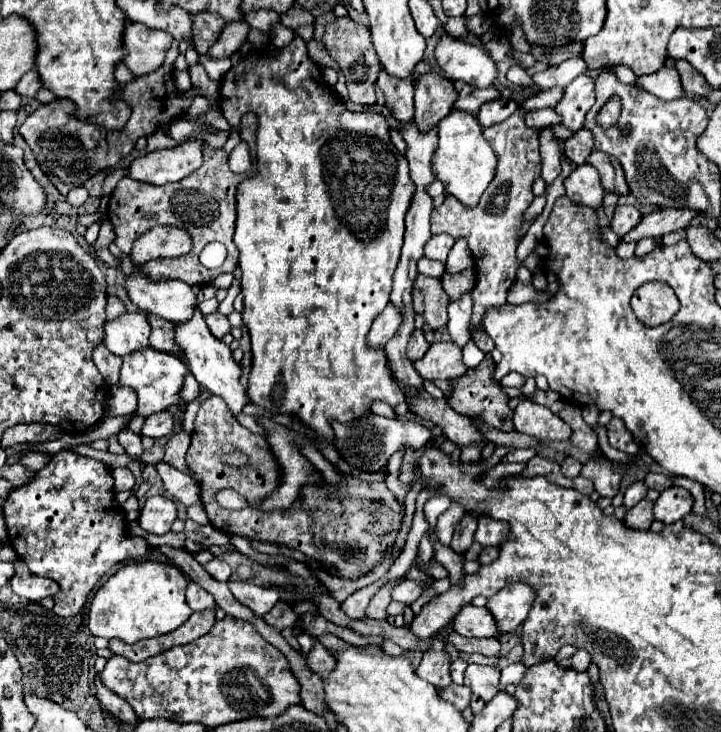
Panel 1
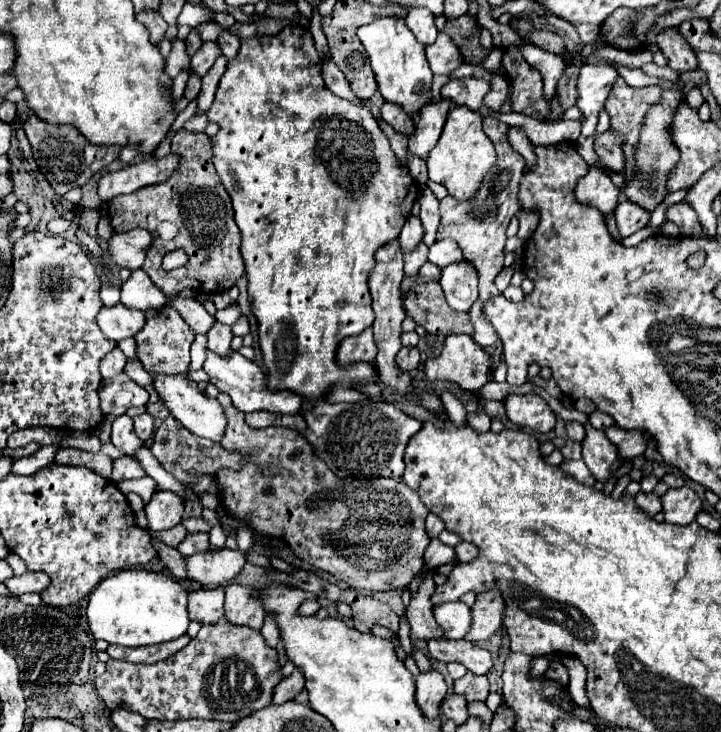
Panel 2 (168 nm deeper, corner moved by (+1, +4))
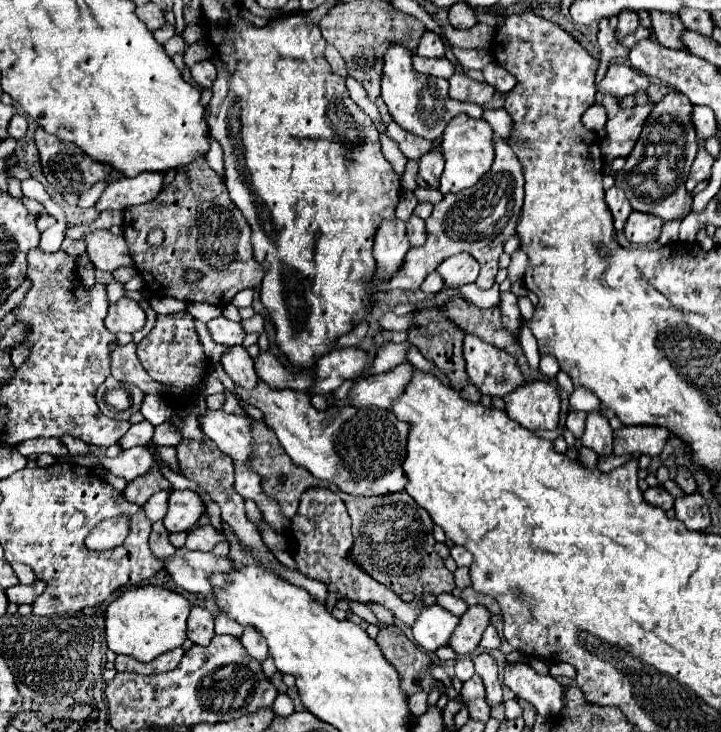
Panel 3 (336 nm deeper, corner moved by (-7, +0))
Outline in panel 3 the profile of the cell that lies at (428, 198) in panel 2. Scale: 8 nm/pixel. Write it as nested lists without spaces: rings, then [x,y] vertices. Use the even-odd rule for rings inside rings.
[[[432,272],[432,276],[426,278],[426,280],[422,282],[422,286],[420,286],[420,290],[426,292],[426,294],[436,294],[436,292],[440,292],[442,288],[444,288],[444,282],[442,282],[442,276],[438,276],[438,272]]]

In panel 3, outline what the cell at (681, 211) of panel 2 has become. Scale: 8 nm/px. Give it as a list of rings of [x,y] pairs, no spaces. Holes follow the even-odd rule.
[[[670,90],[650,112],[644,130],[626,158],[624,168],[614,176],[616,186],[624,190],[632,208],[646,214],[656,214],[664,222],[692,212],[692,196],[684,182],[698,154],[698,138],[692,124],[692,104],[680,92]]]

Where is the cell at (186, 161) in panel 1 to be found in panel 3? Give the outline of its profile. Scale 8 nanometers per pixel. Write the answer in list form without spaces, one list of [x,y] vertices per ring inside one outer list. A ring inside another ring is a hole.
[[[138,174],[134,178],[118,178],[114,182],[110,182],[102,196],[96,202],[96,210],[104,212],[104,210],[124,210],[130,206],[138,206],[138,204],[146,204],[152,198],[156,198],[156,194],[162,190],[162,174]]]

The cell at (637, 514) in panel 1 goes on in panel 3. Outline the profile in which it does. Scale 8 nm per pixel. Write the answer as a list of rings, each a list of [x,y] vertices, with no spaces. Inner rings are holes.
[[[662,486],[648,488],[648,490],[644,492],[644,500],[650,502],[650,504],[654,504],[654,506],[658,506],[658,508],[662,508],[664,512],[672,510],[672,506],[674,506],[674,498],[672,498]]]

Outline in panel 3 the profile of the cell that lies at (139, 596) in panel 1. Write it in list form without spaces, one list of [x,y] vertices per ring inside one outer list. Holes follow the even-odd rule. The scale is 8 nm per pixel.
[[[144,586],[122,592],[106,610],[106,642],[116,654],[132,656],[140,662],[150,662],[160,654],[182,646],[186,640],[186,618],[190,602],[166,588]]]

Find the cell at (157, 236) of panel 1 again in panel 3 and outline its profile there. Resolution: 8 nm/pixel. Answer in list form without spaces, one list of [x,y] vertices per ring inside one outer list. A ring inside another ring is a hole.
[[[94,230],[82,236],[88,256],[98,270],[114,272],[120,266],[132,266],[132,258],[124,236],[114,236],[110,230]]]

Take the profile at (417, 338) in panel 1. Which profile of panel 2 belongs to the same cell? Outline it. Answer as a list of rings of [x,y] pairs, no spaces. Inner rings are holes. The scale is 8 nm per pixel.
[[[404,346],[404,348],[400,348],[400,352],[396,356],[396,362],[406,372],[416,370],[420,366],[420,350],[416,346]]]

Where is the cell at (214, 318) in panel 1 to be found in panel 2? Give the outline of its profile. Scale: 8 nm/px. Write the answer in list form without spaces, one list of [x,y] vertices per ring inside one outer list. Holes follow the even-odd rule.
[[[216,322],[214,328],[210,328],[210,332],[208,332],[208,348],[210,348],[212,352],[224,356],[224,354],[230,350],[232,338],[234,338],[232,328],[226,326],[226,324]]]

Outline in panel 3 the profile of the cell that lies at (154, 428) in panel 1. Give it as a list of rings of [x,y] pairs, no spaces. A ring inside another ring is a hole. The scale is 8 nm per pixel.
[[[148,420],[140,424],[132,424],[130,430],[122,436],[122,440],[118,440],[118,446],[122,450],[128,450],[132,446],[148,446],[152,442],[152,434],[154,434],[154,426]]]

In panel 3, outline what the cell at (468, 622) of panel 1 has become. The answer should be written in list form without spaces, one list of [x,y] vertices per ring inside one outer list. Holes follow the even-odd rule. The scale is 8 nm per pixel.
[[[432,604],[430,608],[424,608],[420,612],[418,620],[412,626],[412,636],[420,648],[424,648],[426,652],[434,652],[440,646],[448,644],[450,634],[454,632],[456,626],[458,626],[458,616]]]

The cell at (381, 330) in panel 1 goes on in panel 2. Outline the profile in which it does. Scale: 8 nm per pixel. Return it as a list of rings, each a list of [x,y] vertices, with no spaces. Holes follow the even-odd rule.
[[[366,328],[358,336],[346,338],[338,348],[340,364],[350,364],[350,362],[358,362],[358,360],[374,362],[374,356],[376,356],[376,344],[374,344],[374,336],[372,336],[370,328]]]

